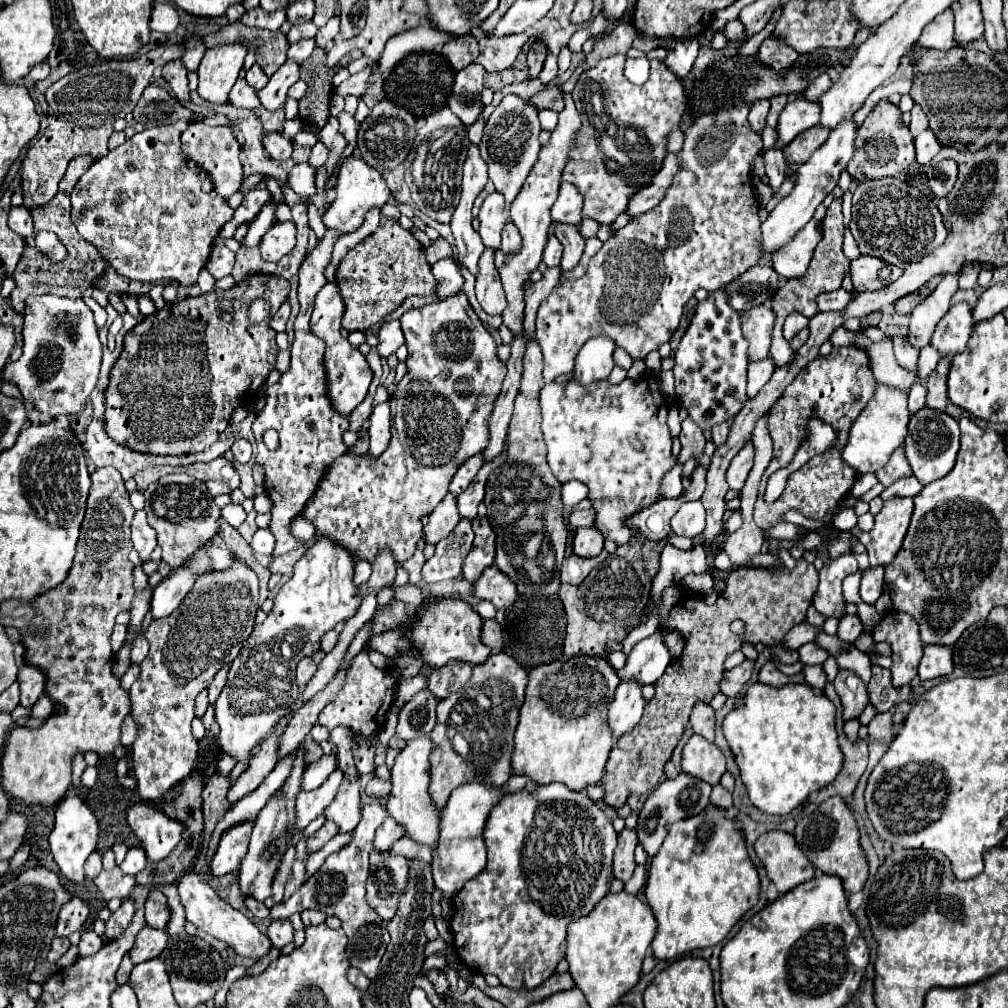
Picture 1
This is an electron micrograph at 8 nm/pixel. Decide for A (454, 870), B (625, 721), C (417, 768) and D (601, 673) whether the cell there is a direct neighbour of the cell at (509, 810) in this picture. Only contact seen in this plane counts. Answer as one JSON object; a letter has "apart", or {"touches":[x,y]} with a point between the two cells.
{"A":{"touches":[484,845]},"B":"apart","C":"apart","D":{"touches":[569,787]}}

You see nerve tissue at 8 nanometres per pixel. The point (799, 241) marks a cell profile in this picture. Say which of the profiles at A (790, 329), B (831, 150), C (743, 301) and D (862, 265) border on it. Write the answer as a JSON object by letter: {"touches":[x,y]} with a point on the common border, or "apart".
{"A":"apart","B":{"touches":[792,237]},"C":{"touches":[774,270]},"D":"apart"}

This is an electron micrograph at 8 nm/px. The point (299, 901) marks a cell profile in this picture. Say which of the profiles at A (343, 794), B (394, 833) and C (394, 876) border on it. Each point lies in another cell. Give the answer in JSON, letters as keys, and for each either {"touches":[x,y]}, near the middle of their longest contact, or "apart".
{"A":{"touches":[359,820]},"B":{"touches":[376,830]},"C":{"touches":[365,890]}}

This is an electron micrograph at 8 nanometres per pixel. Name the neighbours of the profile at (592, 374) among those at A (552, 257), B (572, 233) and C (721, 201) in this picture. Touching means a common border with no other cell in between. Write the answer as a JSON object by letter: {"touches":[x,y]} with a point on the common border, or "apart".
{"A":"apart","B":"apart","C":{"touches":[587,341]}}

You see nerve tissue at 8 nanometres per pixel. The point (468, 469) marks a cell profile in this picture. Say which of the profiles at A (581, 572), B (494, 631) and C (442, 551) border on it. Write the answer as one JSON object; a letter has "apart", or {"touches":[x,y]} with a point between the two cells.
{"A":"apart","B":"apart","C":"apart"}

